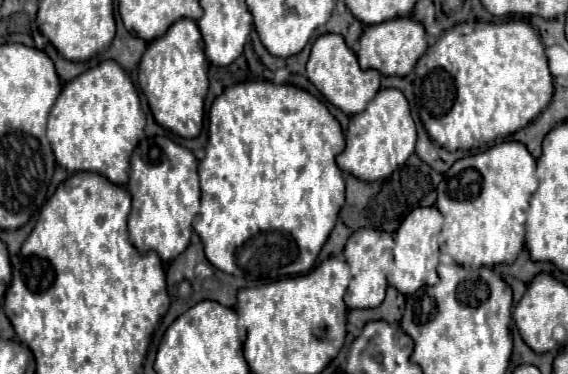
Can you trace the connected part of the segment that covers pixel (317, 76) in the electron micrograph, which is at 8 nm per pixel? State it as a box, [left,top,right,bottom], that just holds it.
[307,33,381,115]

